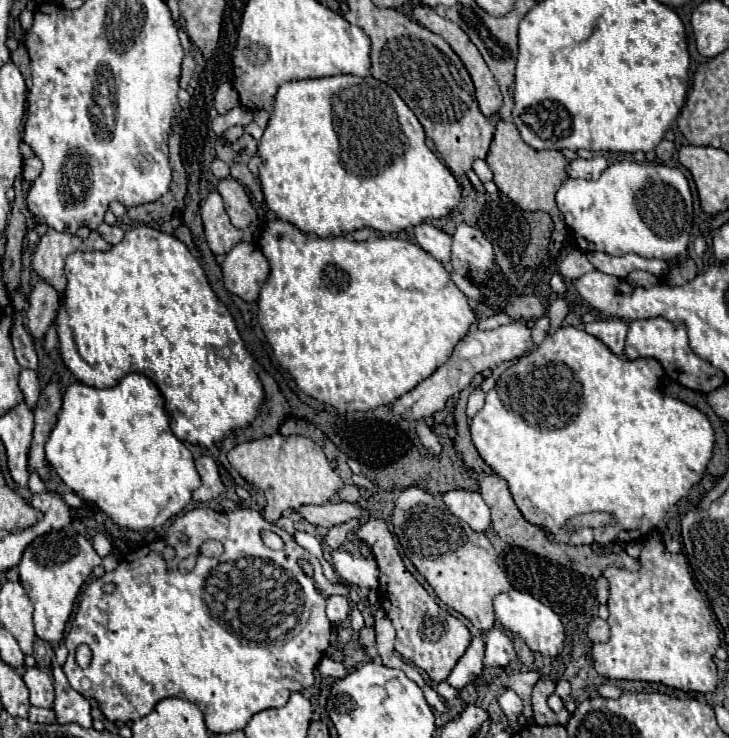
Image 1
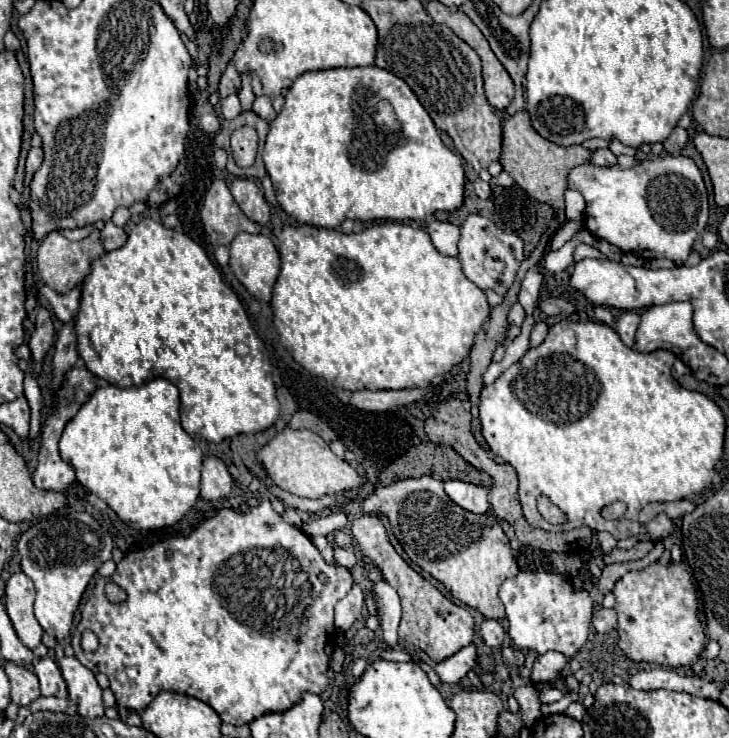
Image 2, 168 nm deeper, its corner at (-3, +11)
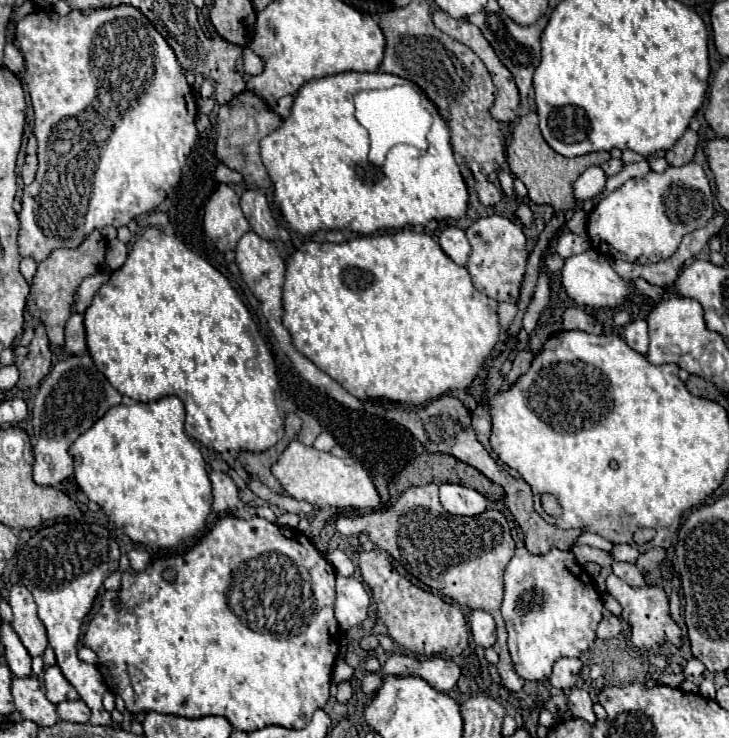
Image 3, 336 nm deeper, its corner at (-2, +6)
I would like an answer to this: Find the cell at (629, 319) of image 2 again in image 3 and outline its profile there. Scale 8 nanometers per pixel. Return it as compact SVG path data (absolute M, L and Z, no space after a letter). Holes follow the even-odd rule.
M644 319L630 321L624 329L624 339L634 351L646 355L646 351L648 351L648 325L646 325L646 321Z

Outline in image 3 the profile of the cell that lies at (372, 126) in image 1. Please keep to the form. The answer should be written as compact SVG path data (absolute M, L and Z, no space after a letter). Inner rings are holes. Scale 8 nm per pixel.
M346 71L322 79L312 79L296 93L292 113L288 119L284 119L282 127L260 141L262 163L274 183L274 203L280 207L284 219L294 231L302 235L314 235L322 229L348 229L360 235L372 235L382 229L404 229L412 225L426 225L432 219L460 219L466 215L468 189L452 153L450 129L440 113L434 115L434 125L428 133L430 149L420 151L410 145L396 145L390 149L384 167L370 165L368 132L362 129L355 118L352 97L362 89L386 89L386 85L400 83L404 83L402 77L380 71Z

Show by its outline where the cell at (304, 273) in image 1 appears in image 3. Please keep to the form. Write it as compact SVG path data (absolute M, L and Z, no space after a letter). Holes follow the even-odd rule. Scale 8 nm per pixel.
M402 229L396 233L384 233L384 235L368 235L368 237L356 237L344 243L316 243L308 241L304 243L288 261L286 265L286 281L284 281L284 327L290 331L292 341L296 349L306 355L318 369L328 373L334 381L338 381L350 395L358 399L388 399L398 403L410 403L410 405L422 405L432 399L442 397L448 391L466 389L474 377L478 375L480 367L488 359L488 355L494 351L494 345L500 339L500 323L498 323L498 303L472 287L470 273L466 267L456 265L426 233L414 233L410 229Z

